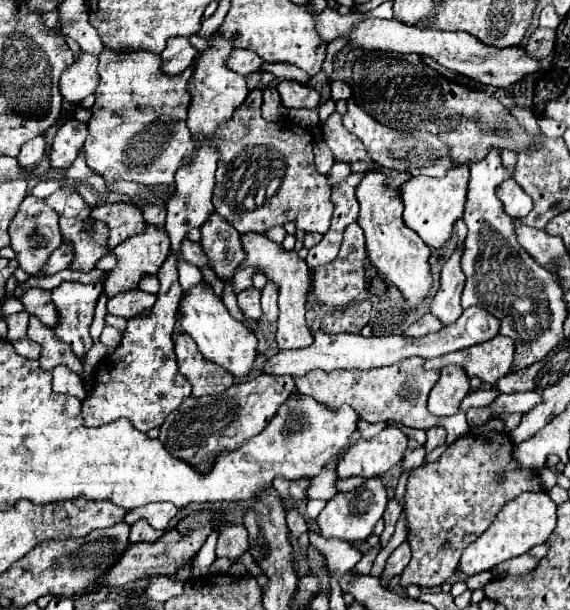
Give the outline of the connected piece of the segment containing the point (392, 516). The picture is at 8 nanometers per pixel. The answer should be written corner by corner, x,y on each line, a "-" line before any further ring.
392,498
390,502
388,502
388,506
386,506
386,510
384,510
384,514
382,514
382,518
384,518
384,524
386,524
386,528
384,528
384,532
382,532
382,536
380,536
380,542
382,542
382,546
386,546
386,542
390,540
390,536
392,536
392,532
394,532
394,528
396,528
396,522
398,522
398,516
400,516
400,512
402,512
402,506

